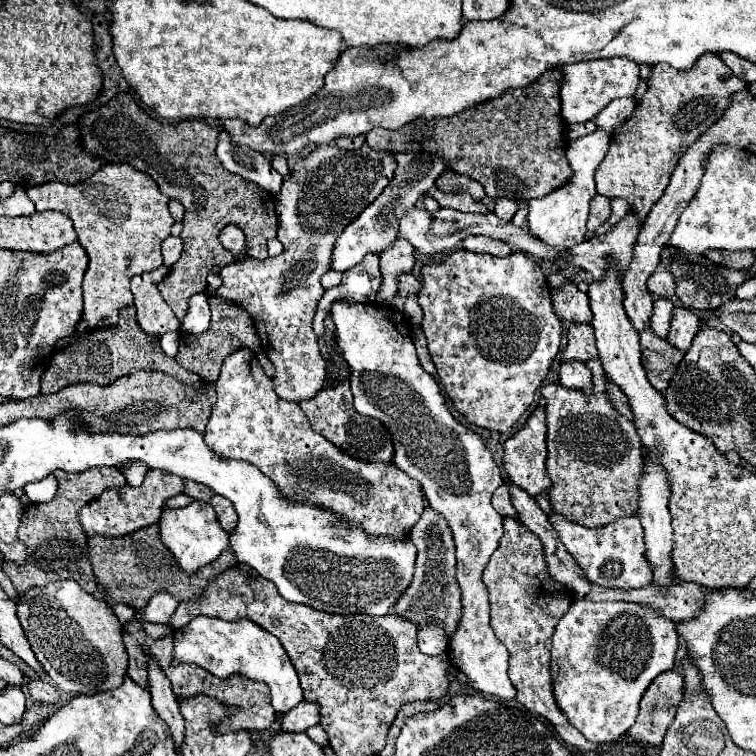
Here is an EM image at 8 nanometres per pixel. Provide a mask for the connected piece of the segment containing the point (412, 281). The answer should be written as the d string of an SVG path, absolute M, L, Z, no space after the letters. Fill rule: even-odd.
M402 274L400 280L398 280L398 290L400 290L400 296L406 298L408 294L416 294L420 290L420 282L414 274Z

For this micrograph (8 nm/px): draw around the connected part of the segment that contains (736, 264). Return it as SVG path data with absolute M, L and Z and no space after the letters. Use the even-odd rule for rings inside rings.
M710 250L704 252L704 256L712 262L712 264L720 264L732 270L740 270L740 268L750 268L754 264L754 252L718 252L718 250Z

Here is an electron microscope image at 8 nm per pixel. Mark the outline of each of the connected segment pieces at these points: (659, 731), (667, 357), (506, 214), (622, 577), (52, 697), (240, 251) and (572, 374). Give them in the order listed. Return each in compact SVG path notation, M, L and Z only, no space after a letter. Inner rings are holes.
M670 670L656 676L640 700L640 712L636 716L636 724L630 726L628 736L634 742L660 748L682 698L684 678L680 672Z
M644 328L638 334L640 334L642 366L646 370L646 376L658 392L664 392L684 354L678 352L672 344L668 344L668 340L654 336L650 328Z
M498 198L494 204L494 214L502 220L512 220L516 210L518 210L518 204L514 200L508 200L508 198Z
M558 512L550 516L550 522L558 528L562 544L572 554L572 558L578 562L578 566L584 570L590 582L600 584L604 588L622 588L622 590L642 588L646 584L652 584L654 572L646 558L644 530L636 516L624 516L612 524L592 528L592 530L580 524L568 522Z
M42 678L26 680L26 688L28 688L30 696L32 696L34 700L38 700L38 702L54 704L54 702L60 698L60 696L58 696L58 690L56 690L50 682L46 682L46 680L42 680Z
M230 224L230 228L226 228L226 232L222 232L222 244L226 250L232 250L238 260L244 260L246 258L246 242L244 242L244 236L242 236L242 230L240 228L234 228L234 224Z
M578 360L560 364L558 372L560 372L558 382L566 388L586 388L586 384L590 382L590 374L586 372L584 364L578 362Z

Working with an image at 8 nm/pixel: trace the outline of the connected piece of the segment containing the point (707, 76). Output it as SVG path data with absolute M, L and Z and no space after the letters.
M710 52L702 54L690 70L676 70L670 64L652 66L646 94L632 116L612 132L610 150L594 174L596 192L626 200L638 220L644 220L662 196L682 154L722 116L730 96L746 86Z

